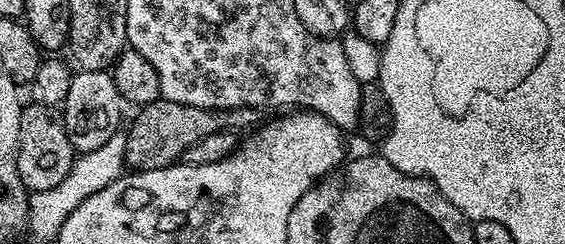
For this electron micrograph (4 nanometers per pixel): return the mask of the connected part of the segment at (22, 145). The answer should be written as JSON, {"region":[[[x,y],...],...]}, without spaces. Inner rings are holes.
{"region":[[[28,102],[21,113],[17,145],[17,169],[28,192],[44,191],[61,185],[61,181],[65,181],[65,177],[71,172],[76,158],[77,152],[69,141],[62,110],[44,103]]]}

